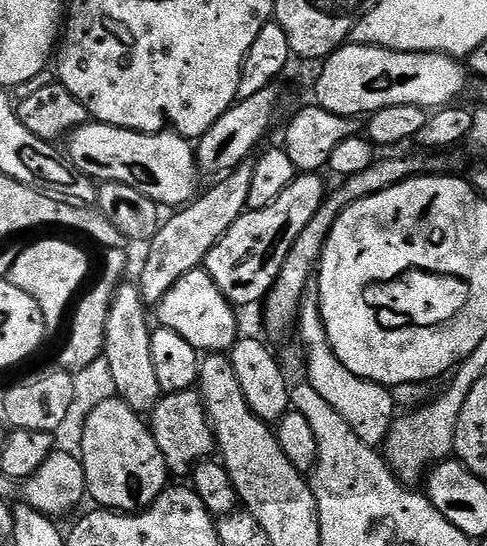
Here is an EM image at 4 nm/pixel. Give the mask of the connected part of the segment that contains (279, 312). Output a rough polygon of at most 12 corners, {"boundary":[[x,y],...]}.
{"boundary":[[378,157],[348,176],[299,233],[263,300],[281,334],[298,322],[305,290],[342,209],[405,179],[442,170],[437,159]]}

